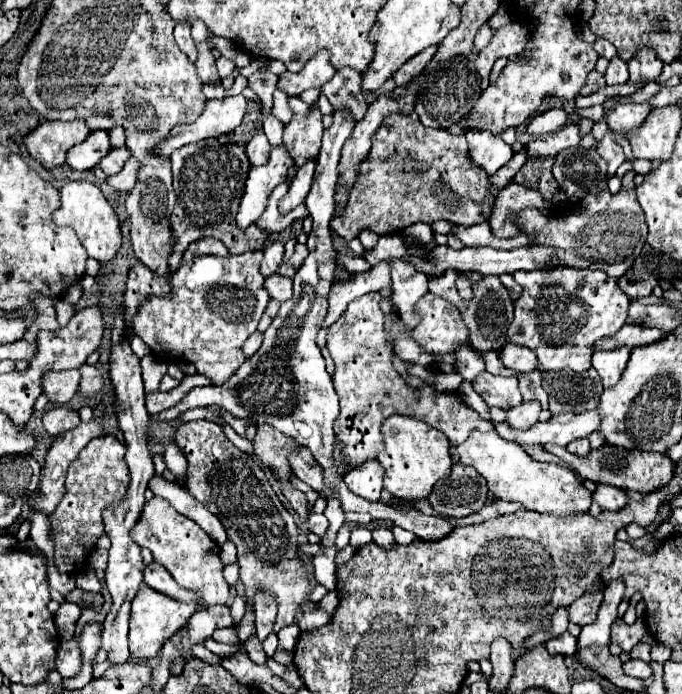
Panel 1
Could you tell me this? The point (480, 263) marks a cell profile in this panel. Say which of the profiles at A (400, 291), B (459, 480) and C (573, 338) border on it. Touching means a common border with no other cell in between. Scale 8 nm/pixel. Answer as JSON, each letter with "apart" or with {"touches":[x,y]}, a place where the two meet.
{"A":{"touches":[416,268]},"B":"apart","C":{"touches":[531,270]}}

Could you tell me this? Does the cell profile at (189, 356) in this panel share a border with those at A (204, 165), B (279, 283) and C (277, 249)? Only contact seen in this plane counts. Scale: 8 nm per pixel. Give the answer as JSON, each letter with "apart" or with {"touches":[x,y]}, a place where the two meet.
{"A":{"touches":[246,252]},"B":{"touches":[265,288]},"C":{"touches":[260,264]}}

